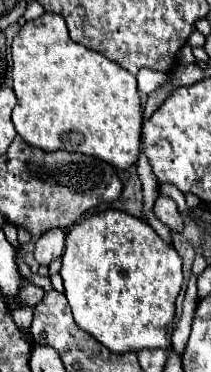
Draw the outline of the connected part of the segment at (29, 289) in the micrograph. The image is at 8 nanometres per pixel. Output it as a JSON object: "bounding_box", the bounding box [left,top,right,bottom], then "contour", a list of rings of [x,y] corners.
{"bounding_box":[17,279,43,307],"contour":[[[23,279],[21,285],[19,285],[19,293],[17,293],[17,301],[23,305],[23,307],[35,307],[39,305],[39,301],[43,299],[43,289],[37,287],[33,281],[29,279]]]}

